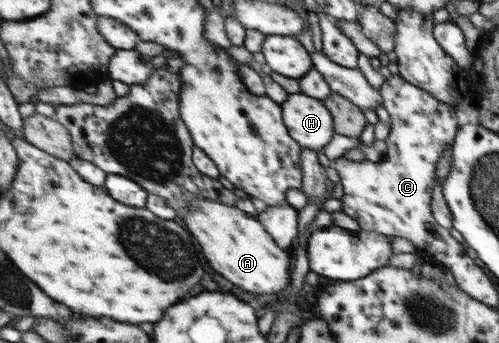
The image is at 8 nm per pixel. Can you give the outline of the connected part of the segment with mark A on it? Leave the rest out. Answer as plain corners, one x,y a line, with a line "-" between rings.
190,197
188,208
181,213
181,218
198,237
212,269
230,279
234,285
262,295
275,295
290,285
290,257
293,252
277,244
257,215
213,199

